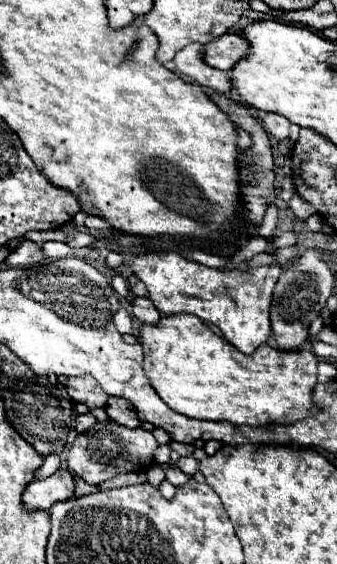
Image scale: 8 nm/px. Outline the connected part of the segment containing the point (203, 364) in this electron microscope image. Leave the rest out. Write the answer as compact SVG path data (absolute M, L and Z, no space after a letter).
M161 316L157 326L143 324L139 344L145 348L145 374L159 398L175 412L199 420L273 426L293 424L319 408L313 402L319 358L309 348L279 350L263 344L253 356L237 352L197 316Z

